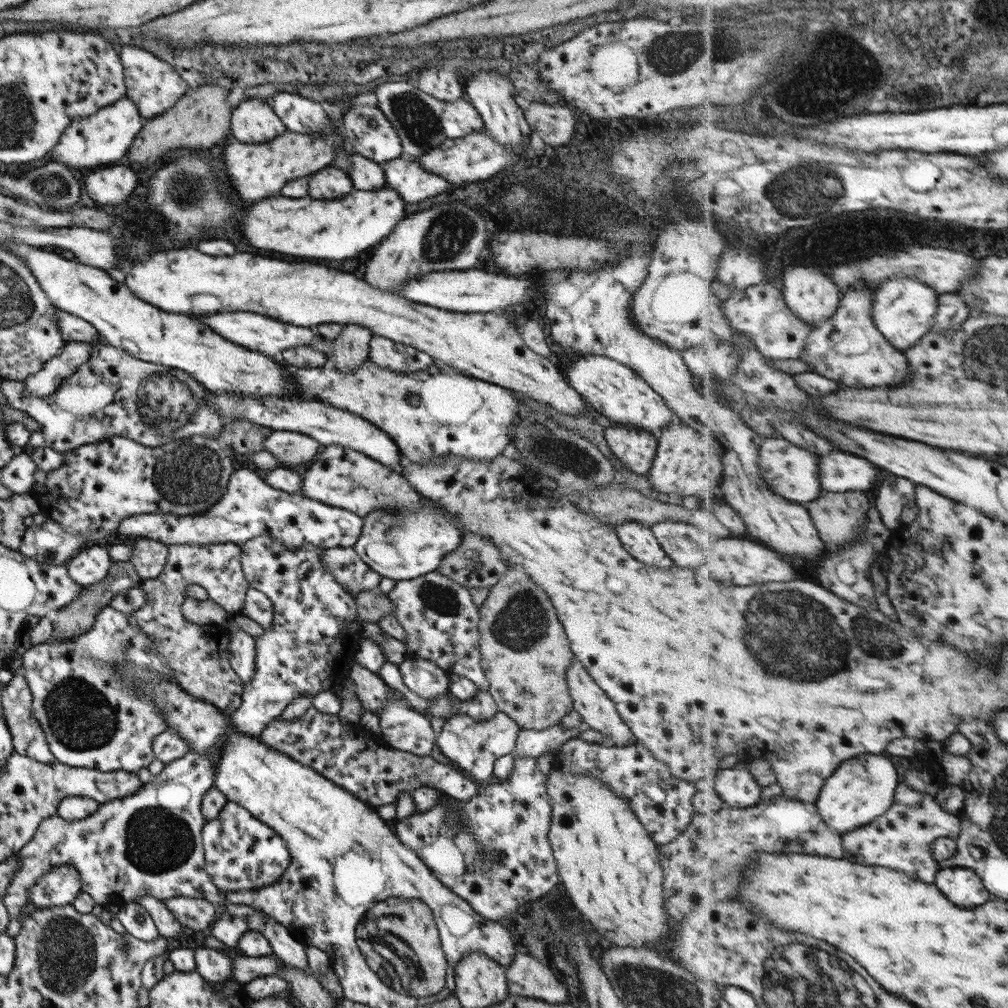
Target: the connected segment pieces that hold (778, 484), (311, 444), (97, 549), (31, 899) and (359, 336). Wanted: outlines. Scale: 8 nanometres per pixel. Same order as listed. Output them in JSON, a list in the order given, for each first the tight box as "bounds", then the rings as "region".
[{"bounds":[759,438,823,503],"region":[[[769,438],[761,446],[759,466],[767,485],[773,492],[795,503],[811,502],[823,495],[823,485],[819,480],[819,456],[795,446],[783,438]]]},{"bounds":[262,431,321,469],"region":[[[270,431],[263,439],[262,450],[272,454],[286,468],[299,469],[309,463],[321,449],[310,436],[289,431]]]},{"bounds":[65,544,111,587],"region":[[[93,544],[67,560],[65,568],[67,576],[73,582],[86,587],[99,582],[107,574],[111,563],[107,548],[100,544]]]},{"bounds":[26,864,80,907],"region":[[[65,864],[49,867],[44,875],[39,875],[34,885],[26,890],[28,904],[32,906],[58,907],[71,905],[80,890],[80,878],[72,865]]]},{"bounds":[327,324,372,373],"region":[[[346,324],[333,340],[328,340],[327,361],[342,373],[350,373],[368,356],[368,342],[372,334],[358,324]]]}]

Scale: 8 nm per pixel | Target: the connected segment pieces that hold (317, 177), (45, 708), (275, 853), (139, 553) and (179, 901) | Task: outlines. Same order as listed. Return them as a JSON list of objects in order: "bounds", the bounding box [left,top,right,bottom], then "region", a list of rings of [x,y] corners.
[{"bounds":[307,164,352,200],"region":[[[331,164],[308,176],[307,194],[315,200],[342,198],[352,190],[349,176]]]},{"bounds":[21,604,175,773],"region":[[[107,604],[94,617],[87,632],[67,641],[46,641],[30,646],[21,657],[21,673],[32,696],[32,715],[43,731],[49,752],[55,762],[68,767],[90,768],[101,772],[125,771],[137,773],[154,760],[152,738],[167,729],[164,714],[158,706],[140,692],[138,682],[124,684],[114,674],[114,664],[125,659],[151,671],[154,675],[175,681],[172,670],[158,654],[152,652],[150,640],[136,626],[129,625],[127,614],[117,612]]]},{"bounds":[201,801,290,890],"region":[[[227,801],[219,814],[204,823],[201,829],[204,871],[220,890],[257,890],[276,883],[290,863],[286,844],[266,824],[234,802]]]},{"bounds":[128,537,167,580],"region":[[[136,537],[129,550],[128,561],[141,580],[155,578],[163,570],[167,557],[167,545],[164,543]]]},{"bounds":[161,897,218,930],"region":[[[173,897],[161,901],[175,920],[191,930],[207,928],[218,913],[218,909],[213,904],[203,899]]]}]

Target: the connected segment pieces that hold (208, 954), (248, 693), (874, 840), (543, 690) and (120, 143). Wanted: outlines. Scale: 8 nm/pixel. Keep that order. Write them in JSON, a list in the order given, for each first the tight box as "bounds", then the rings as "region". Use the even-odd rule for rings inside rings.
[{"bounds":[194,947,231,984],"region":[[[209,947],[194,949],[194,972],[207,983],[223,984],[231,977],[231,958],[225,951],[213,950]]]},{"bounds":[231,536,363,737],"region":[[[255,536],[247,543],[238,546],[240,550],[240,567],[247,581],[248,588],[255,588],[271,601],[273,620],[269,629],[264,629],[261,636],[254,639],[255,670],[251,680],[243,684],[241,702],[231,713],[232,735],[237,733],[245,736],[258,737],[263,729],[275,718],[280,716],[283,709],[297,696],[331,689],[333,680],[339,676],[347,676],[350,665],[355,662],[355,656],[360,643],[363,641],[361,620],[357,617],[354,595],[347,592],[320,561],[323,549],[303,543],[297,549],[285,549],[281,541],[271,539],[271,536]],[[301,562],[311,563],[311,567],[302,578],[297,578],[297,566]]]},{"bounds":[842,781,962,884],"region":[[[903,781],[896,788],[895,800],[889,811],[866,826],[843,834],[842,839],[847,852],[847,860],[855,860],[859,864],[869,864],[869,866],[887,866],[891,870],[911,874],[913,880],[923,880],[923,882],[933,884],[937,870],[941,869],[939,861],[934,857],[935,841],[945,836],[956,839],[961,832],[962,820],[955,813],[947,812],[944,806],[936,800],[933,791],[919,792]]]},{"bounds":[477,566,574,730],"region":[[[506,566],[506,573],[493,585],[488,587],[488,595],[486,599],[478,605],[479,624],[477,625],[479,638],[478,638],[478,651],[480,654],[480,667],[488,682],[487,692],[491,695],[491,698],[496,704],[496,709],[499,712],[507,715],[511,720],[515,721],[515,724],[519,729],[523,730],[543,730],[547,727],[559,724],[561,718],[572,710],[571,697],[565,684],[564,674],[567,665],[573,660],[574,654],[570,651],[569,643],[564,633],[561,623],[557,622],[555,618],[555,610],[551,610],[551,604],[549,604],[549,598],[543,596],[543,592],[539,588],[535,588],[535,584],[531,584],[531,579],[524,573],[524,570],[518,568],[518,566]]]},{"bounds":[46,96,143,174],"region":[[[124,96],[113,104],[99,108],[89,116],[71,119],[46,158],[51,156],[57,163],[68,167],[76,174],[77,170],[83,170],[83,168],[107,167],[109,164],[115,164],[128,152],[143,123],[138,108]]]}]

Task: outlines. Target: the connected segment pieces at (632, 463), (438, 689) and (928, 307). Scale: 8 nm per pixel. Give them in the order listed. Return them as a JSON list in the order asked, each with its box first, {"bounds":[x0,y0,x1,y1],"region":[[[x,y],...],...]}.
[{"bounds":[604,428,657,474],"region":[[[607,428],[604,439],[609,450],[636,474],[647,473],[655,456],[657,437],[644,430],[631,428]]]},{"bounds":[397,658,448,700],"region":[[[404,658],[397,668],[402,683],[421,698],[431,700],[448,692],[446,672],[430,660]]]},{"bounds":[873,276,939,351],"region":[[[894,276],[880,284],[874,292],[873,315],[875,326],[900,351],[908,350],[933,330],[939,308],[938,292],[928,284],[910,276]]]}]

